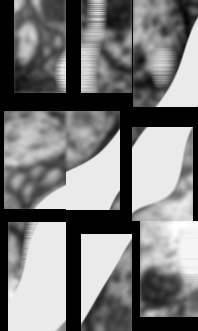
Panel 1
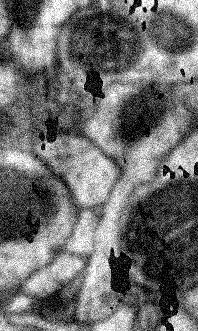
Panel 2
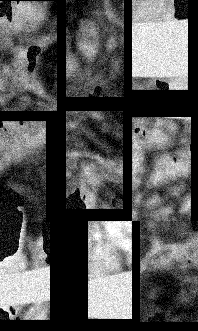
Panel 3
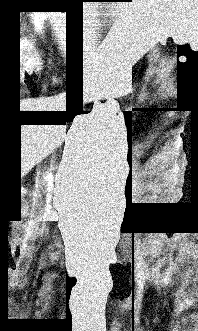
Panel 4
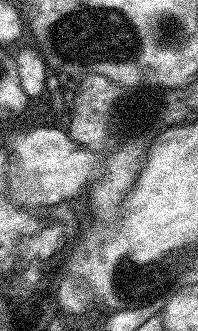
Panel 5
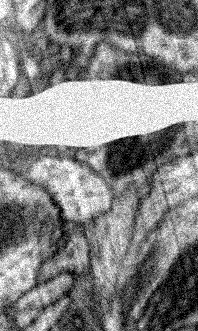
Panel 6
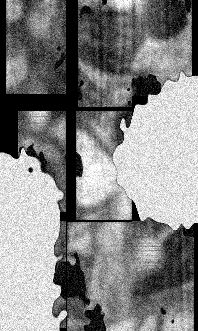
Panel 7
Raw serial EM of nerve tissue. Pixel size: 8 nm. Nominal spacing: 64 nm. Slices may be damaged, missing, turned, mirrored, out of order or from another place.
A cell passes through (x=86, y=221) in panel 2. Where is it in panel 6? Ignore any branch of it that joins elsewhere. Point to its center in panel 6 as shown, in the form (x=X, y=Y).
(x=75, y=257)

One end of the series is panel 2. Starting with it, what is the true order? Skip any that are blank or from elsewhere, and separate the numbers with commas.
2, 7, 6, 3, 5, 4, 1

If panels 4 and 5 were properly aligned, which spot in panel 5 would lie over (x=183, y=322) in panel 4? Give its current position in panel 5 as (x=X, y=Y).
(x=187, y=292)

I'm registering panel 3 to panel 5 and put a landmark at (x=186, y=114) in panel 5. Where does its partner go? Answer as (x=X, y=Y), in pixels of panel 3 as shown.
(x=194, y=298)

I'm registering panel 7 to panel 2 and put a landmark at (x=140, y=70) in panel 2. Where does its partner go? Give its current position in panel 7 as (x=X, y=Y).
(x=137, y=61)

